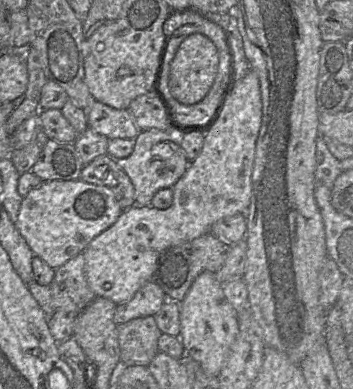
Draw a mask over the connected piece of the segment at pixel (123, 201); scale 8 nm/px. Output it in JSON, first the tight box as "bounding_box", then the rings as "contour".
{"bounding_box":[81,154,134,211],"contour":[[[108,154],[96,157],[81,171],[81,180],[108,189],[122,211],[134,206],[134,187],[117,161]]]}

